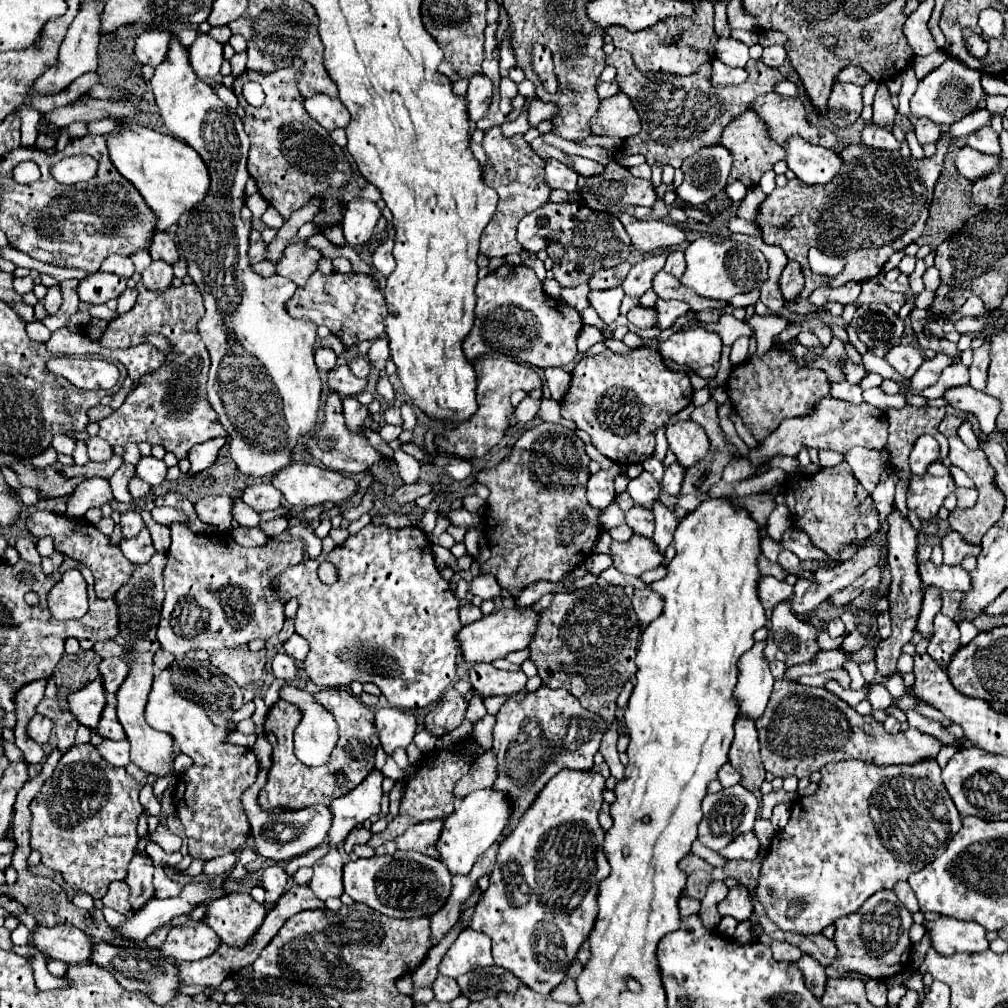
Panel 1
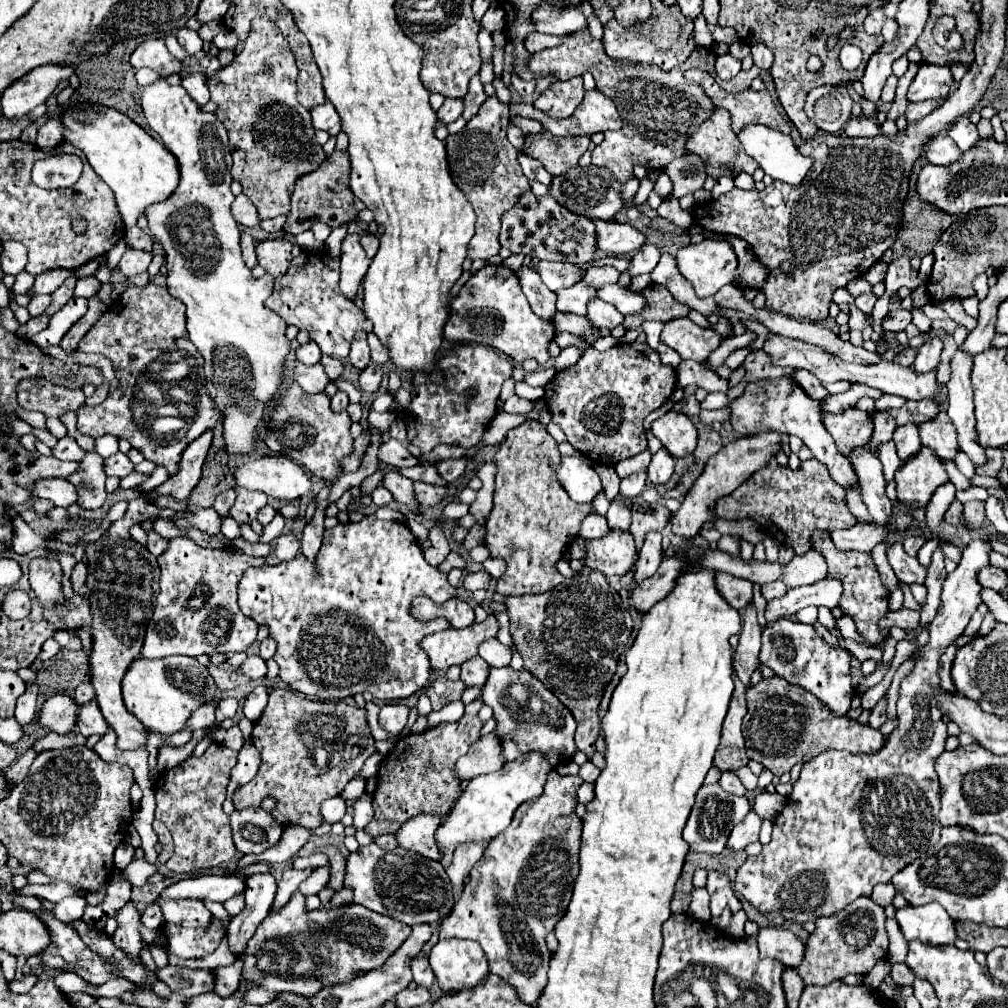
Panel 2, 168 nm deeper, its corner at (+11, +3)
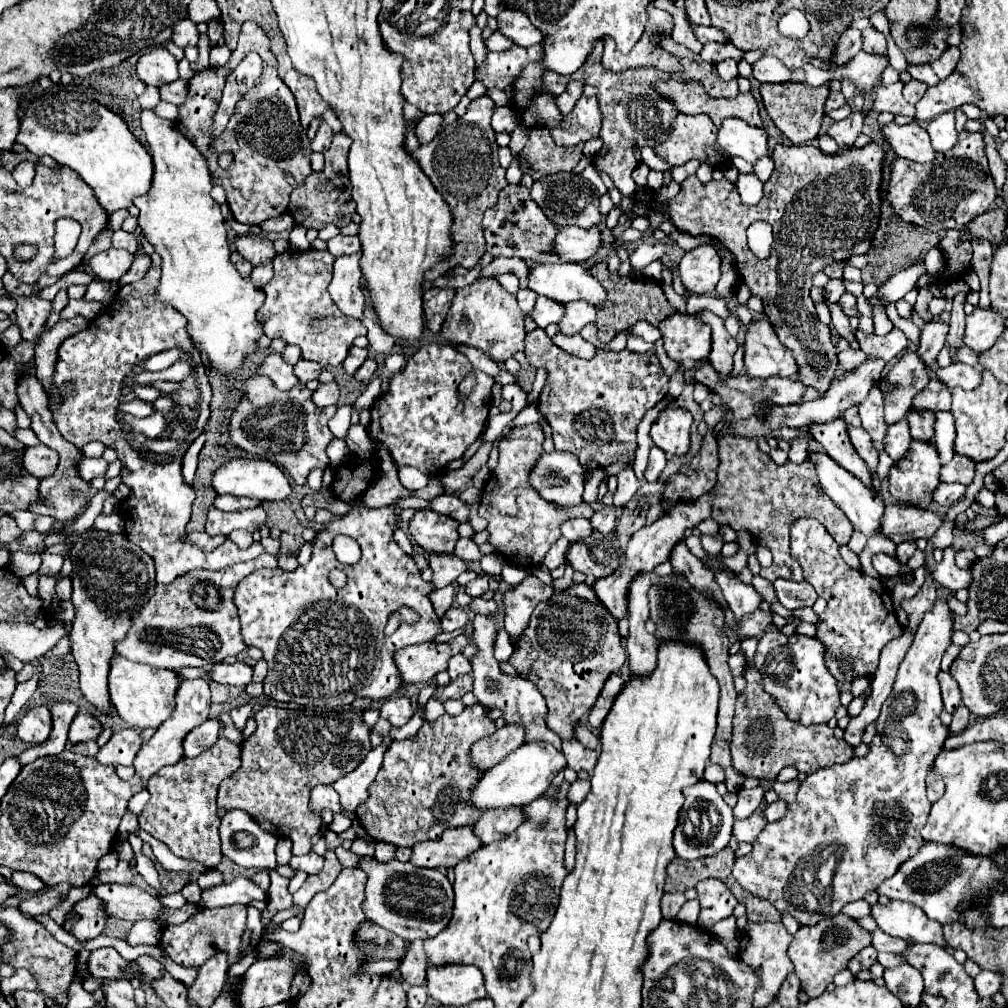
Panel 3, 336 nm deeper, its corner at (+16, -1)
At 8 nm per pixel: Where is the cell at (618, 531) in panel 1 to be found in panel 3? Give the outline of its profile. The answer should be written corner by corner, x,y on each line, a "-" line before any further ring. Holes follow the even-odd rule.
574,518
570,522
564,522
562,524
562,536
568,540
568,542
580,542
584,538
588,538
588,534
592,534
592,524
584,518

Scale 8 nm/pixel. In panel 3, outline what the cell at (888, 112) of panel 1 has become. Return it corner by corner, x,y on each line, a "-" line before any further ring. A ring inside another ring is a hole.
858,52
848,64
836,66
834,78
844,78
850,80
856,86
858,94
870,94
876,90
876,86
882,80
882,72
888,66
888,56
886,54
868,54
868,52

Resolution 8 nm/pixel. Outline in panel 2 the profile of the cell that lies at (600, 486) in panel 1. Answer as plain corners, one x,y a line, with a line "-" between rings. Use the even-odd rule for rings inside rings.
561,456
553,474
573,502
591,502
601,492
601,478
583,456

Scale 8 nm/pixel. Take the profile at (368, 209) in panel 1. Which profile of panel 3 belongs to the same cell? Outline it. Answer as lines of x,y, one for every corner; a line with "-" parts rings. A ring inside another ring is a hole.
350,254
350,256
340,256
334,262
334,278
328,286
328,292
336,306
352,316
352,318
362,318
364,310
364,290
362,286
362,274
360,274
360,254

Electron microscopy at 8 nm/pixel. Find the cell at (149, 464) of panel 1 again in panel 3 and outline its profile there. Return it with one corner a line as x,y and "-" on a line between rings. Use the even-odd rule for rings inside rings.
82,456
82,460
78,462
78,470
80,470
80,476
84,480
94,480
98,476
106,476
108,462
104,458
86,458
86,456

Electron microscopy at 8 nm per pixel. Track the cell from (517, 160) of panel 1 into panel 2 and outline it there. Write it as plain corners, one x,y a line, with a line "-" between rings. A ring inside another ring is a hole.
489,96
479,112
465,124
459,134
449,134
445,140
447,148
447,162
457,188
465,194
471,202
477,222
475,222
475,236
469,242
469,258
491,258
499,252
497,234
501,228
501,214
511,210
517,198
529,190
529,180
525,178
519,162
517,162
517,148
513,148
505,136
509,126
509,104
499,102
495,96

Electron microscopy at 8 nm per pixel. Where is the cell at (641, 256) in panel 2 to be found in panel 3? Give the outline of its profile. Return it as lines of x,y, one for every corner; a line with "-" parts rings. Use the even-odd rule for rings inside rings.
640,244
634,254
630,256
630,264
632,264
632,270
642,270
644,266
652,264
654,260
660,260
662,256
666,254
666,246
664,244

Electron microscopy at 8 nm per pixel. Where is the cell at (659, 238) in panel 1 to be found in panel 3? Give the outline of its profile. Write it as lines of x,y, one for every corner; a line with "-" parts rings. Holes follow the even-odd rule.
566,226
556,236
554,252
562,258
562,262
584,262
594,256
602,246
602,234
598,226
580,228

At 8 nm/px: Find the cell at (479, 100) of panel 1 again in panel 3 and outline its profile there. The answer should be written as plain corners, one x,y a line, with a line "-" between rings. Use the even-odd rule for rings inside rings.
428,114
428,116
424,116
416,124
416,136
418,136
418,140
422,144
428,144
438,134
442,122
444,122
444,116
442,114

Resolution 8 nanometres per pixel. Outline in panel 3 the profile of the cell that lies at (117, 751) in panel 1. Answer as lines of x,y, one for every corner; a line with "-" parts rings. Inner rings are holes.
126,728
126,730
118,730
112,734
112,738
98,750
98,754
94,756
100,764
106,766
132,766
136,752
140,750
142,740
140,740
140,730
138,728

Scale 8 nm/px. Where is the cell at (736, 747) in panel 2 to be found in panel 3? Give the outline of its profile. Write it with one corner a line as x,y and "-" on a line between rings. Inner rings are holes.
652,574
652,588
648,592
650,598
650,618
658,624
658,638
660,640
684,640
684,642
696,642
704,648
708,666
712,670
712,674
718,678
720,682
720,710
718,710
718,730
712,742
712,754
710,754
710,762
718,764
725,774
725,785
728,792
738,792
742,788
744,776
732,766
730,760
730,736
732,736
732,718
734,718
734,706
736,706
736,698
738,692
734,688
734,680
730,674
730,666
728,666
728,658
730,658
730,642
728,636
724,632
724,612
722,608
712,602
710,598
706,598
704,594
696,592
686,580
674,578
674,576
656,576

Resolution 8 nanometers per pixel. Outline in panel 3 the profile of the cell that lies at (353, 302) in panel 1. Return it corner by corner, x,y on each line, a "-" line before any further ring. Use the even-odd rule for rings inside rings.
310,250
310,254
308,252
296,252
296,256
292,256
290,252
276,256
274,258
274,276
262,288
266,292
266,302
258,312
258,320
264,324
266,336
280,338
280,340
286,340
288,344
300,346
304,360
316,360
324,368
342,364
354,338
366,336
366,328
360,322
350,320
348,316
340,314
338,306
332,302
332,298
326,290
330,280
332,280
332,262
334,262
334,256
328,252
320,252
320,250

